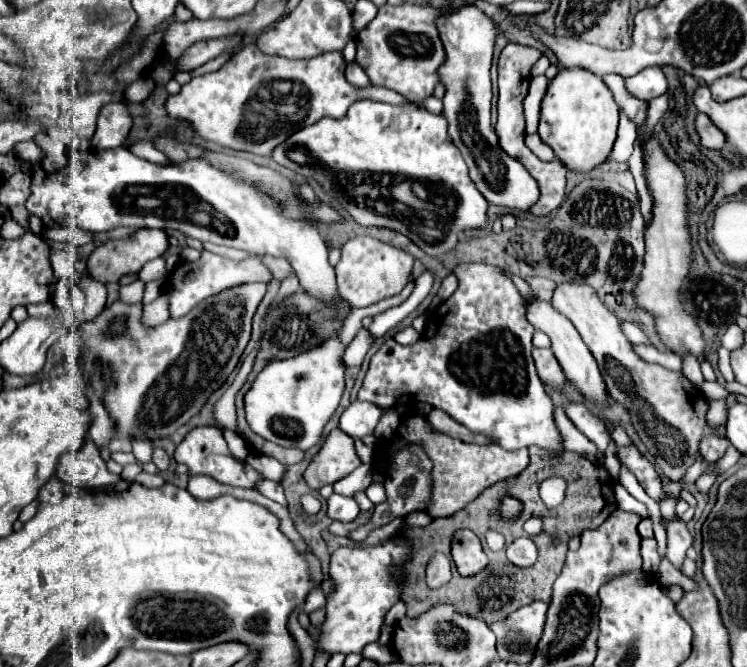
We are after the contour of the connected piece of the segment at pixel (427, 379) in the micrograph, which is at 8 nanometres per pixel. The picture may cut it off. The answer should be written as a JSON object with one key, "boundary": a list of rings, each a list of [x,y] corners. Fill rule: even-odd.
{"boundary":[[[458,264],[452,272],[458,278],[456,292],[430,314],[422,338],[416,344],[400,346],[394,340],[386,340],[380,346],[370,360],[358,400],[370,402],[378,408],[414,406],[416,402],[426,402],[444,410],[468,430],[488,436],[504,450],[538,446],[554,456],[560,456],[564,452],[564,444],[554,422],[554,404],[540,382],[530,356],[534,326],[526,318],[528,302],[520,296],[518,288],[504,274],[504,270],[496,266]]]}

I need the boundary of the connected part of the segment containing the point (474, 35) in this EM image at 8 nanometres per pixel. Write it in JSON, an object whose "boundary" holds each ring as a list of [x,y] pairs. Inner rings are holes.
{"boundary":[[[462,6],[456,16],[440,20],[440,38],[444,40],[446,50],[446,64],[440,66],[440,82],[446,86],[442,114],[448,120],[448,134],[460,148],[470,168],[470,178],[480,194],[488,200],[488,204],[498,206],[508,214],[516,214],[530,212],[540,198],[540,188],[530,172],[526,172],[518,160],[510,158],[500,148],[496,130],[490,122],[490,62],[498,34],[498,26],[476,6]],[[500,164],[506,168],[506,172],[500,172]]]}

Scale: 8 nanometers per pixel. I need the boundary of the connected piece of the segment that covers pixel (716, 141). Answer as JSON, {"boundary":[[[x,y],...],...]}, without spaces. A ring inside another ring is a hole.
{"boundary":[[[698,112],[696,114],[696,118],[694,118],[694,126],[696,126],[696,132],[698,132],[698,136],[700,136],[700,144],[704,146],[704,148],[708,148],[708,150],[718,150],[718,148],[722,148],[724,146],[724,134],[712,124],[712,120],[706,116],[706,114],[702,114],[702,112]]]}

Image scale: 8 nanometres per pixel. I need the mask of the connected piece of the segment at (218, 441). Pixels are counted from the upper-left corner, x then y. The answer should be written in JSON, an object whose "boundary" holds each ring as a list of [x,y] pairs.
{"boundary":[[[196,426],[194,430],[190,430],[186,434],[186,438],[180,442],[180,446],[176,448],[174,458],[176,458],[176,462],[186,464],[190,474],[208,474],[222,484],[252,488],[254,482],[260,480],[260,474],[256,474],[254,468],[250,468],[248,464],[242,464],[240,460],[236,460],[232,456],[232,452],[228,450],[228,444],[222,436],[222,430],[218,426]]]}

